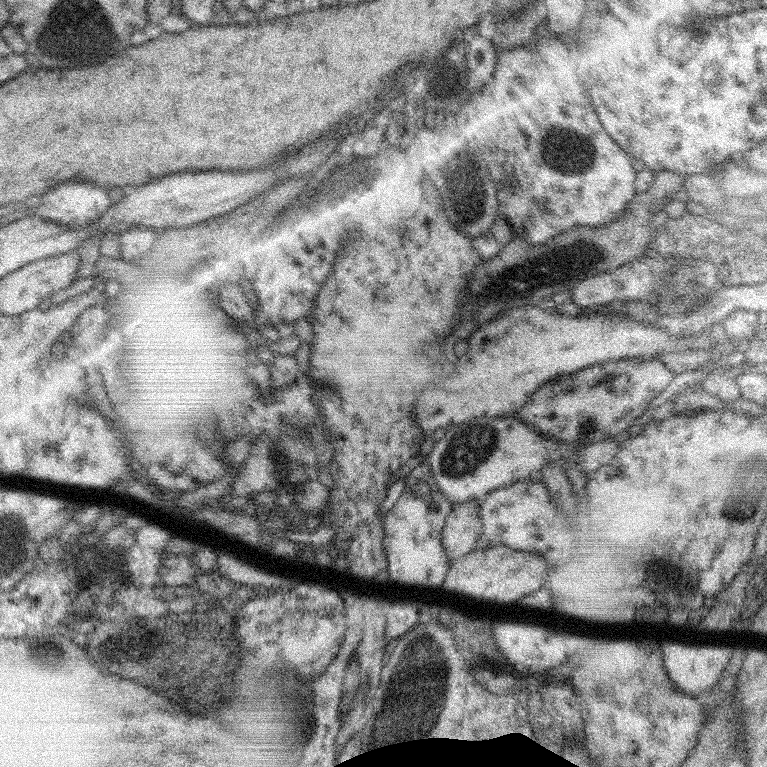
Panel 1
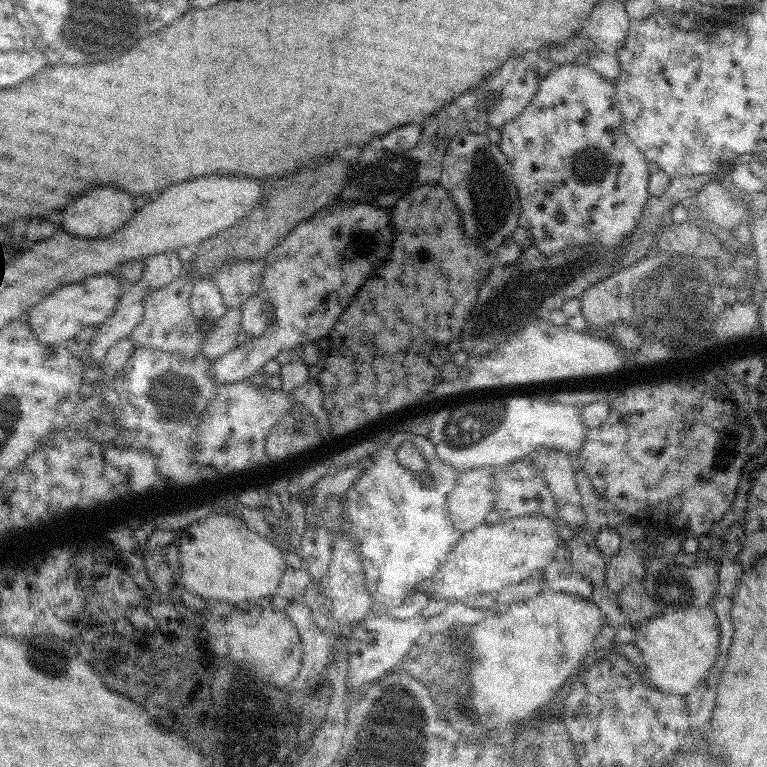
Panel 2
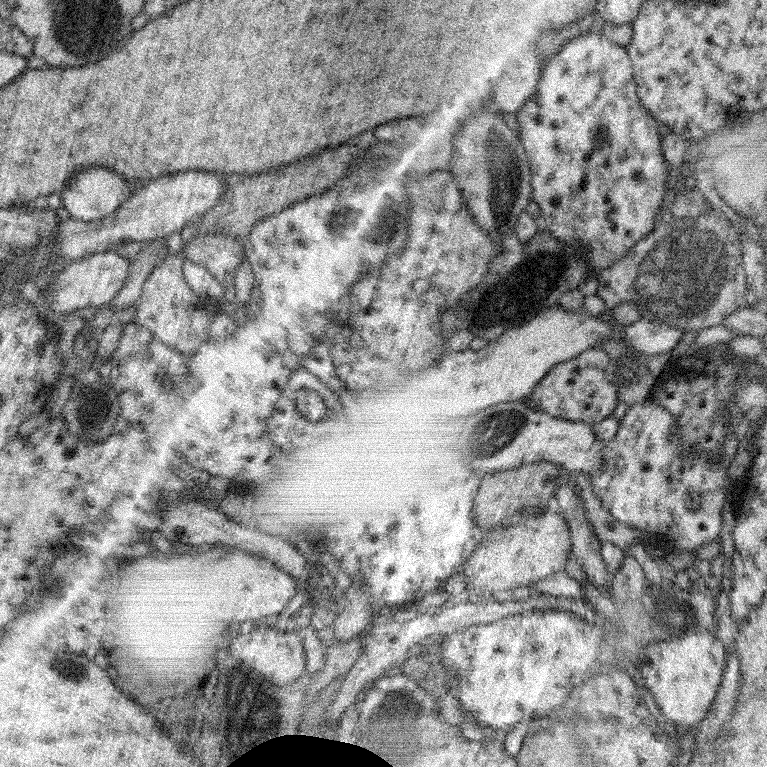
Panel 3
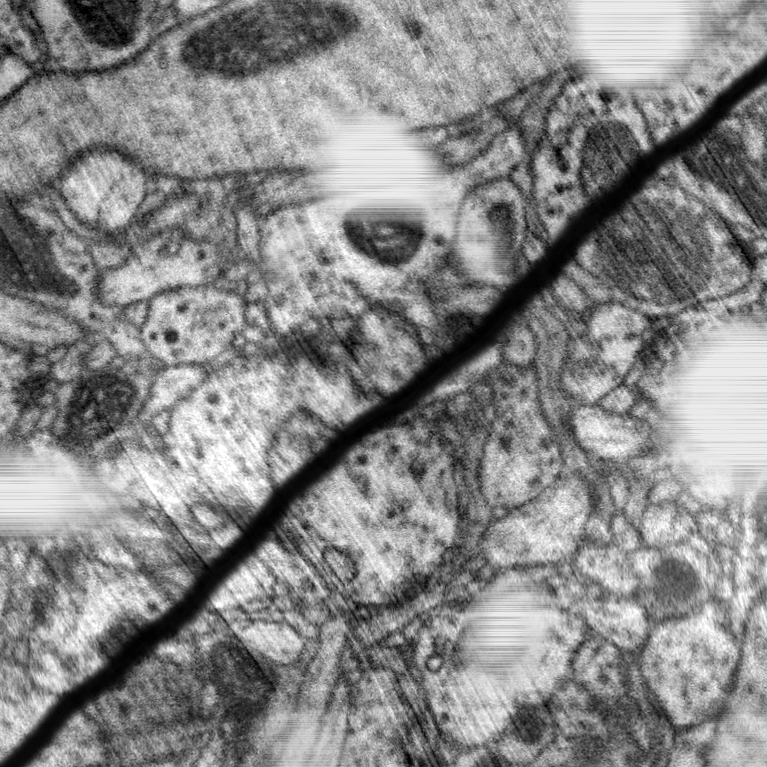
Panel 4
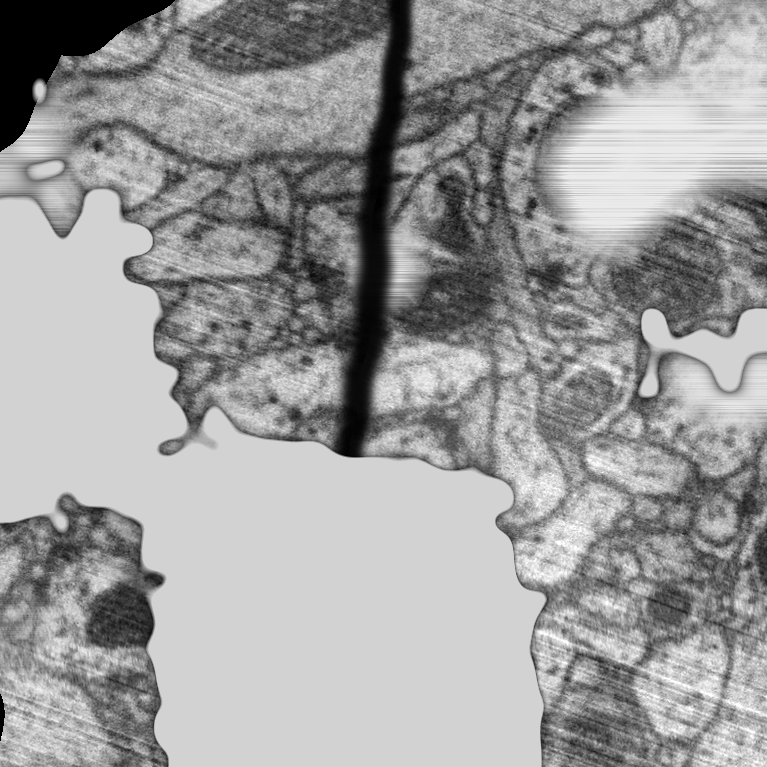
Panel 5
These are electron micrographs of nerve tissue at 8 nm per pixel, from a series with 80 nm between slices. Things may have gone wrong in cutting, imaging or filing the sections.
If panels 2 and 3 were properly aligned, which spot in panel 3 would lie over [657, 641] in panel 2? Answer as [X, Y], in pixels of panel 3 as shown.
[664, 665]

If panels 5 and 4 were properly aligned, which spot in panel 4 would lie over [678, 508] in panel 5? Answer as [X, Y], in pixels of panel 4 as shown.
[679, 469]

